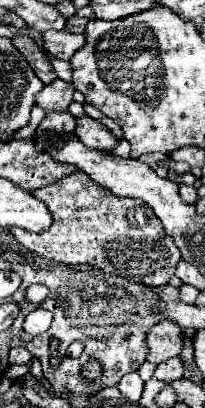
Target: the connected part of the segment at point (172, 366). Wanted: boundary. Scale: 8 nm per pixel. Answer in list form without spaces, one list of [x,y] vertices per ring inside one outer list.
[[[171,358],[171,360],[167,360],[167,362],[157,364],[155,374],[153,374],[153,378],[165,380],[165,382],[177,380],[177,378],[181,378],[181,376],[183,376],[183,362],[181,362],[181,358]]]

